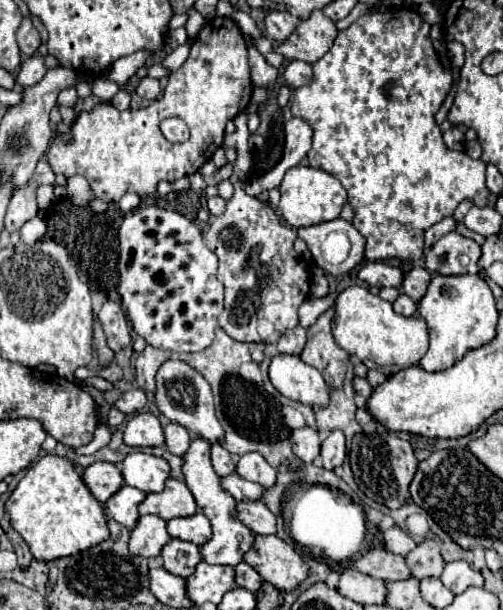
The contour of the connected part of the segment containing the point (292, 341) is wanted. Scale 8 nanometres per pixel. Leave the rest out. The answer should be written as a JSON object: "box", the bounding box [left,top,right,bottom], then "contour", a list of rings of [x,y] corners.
{"box":[277,326,307,354],"contour":[[[295,326],[295,328],[291,328],[291,330],[287,330],[281,338],[279,338],[279,342],[277,342],[277,348],[279,348],[279,352],[283,352],[283,354],[301,354],[301,350],[303,350],[303,346],[305,346],[305,342],[307,342],[307,332],[305,332],[305,328],[303,326]]]}

